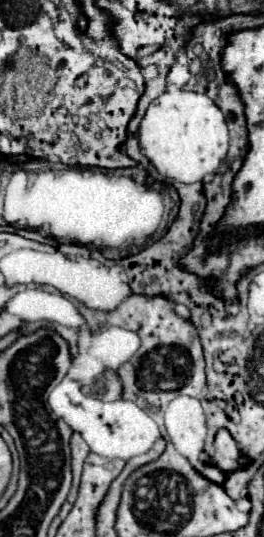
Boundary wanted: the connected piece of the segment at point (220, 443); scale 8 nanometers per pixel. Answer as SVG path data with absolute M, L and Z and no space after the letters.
M219 430L215 436L215 454L213 454L213 462L215 466L225 472L231 474L235 470L239 470L239 448L237 442L231 438L231 434L227 430Z

